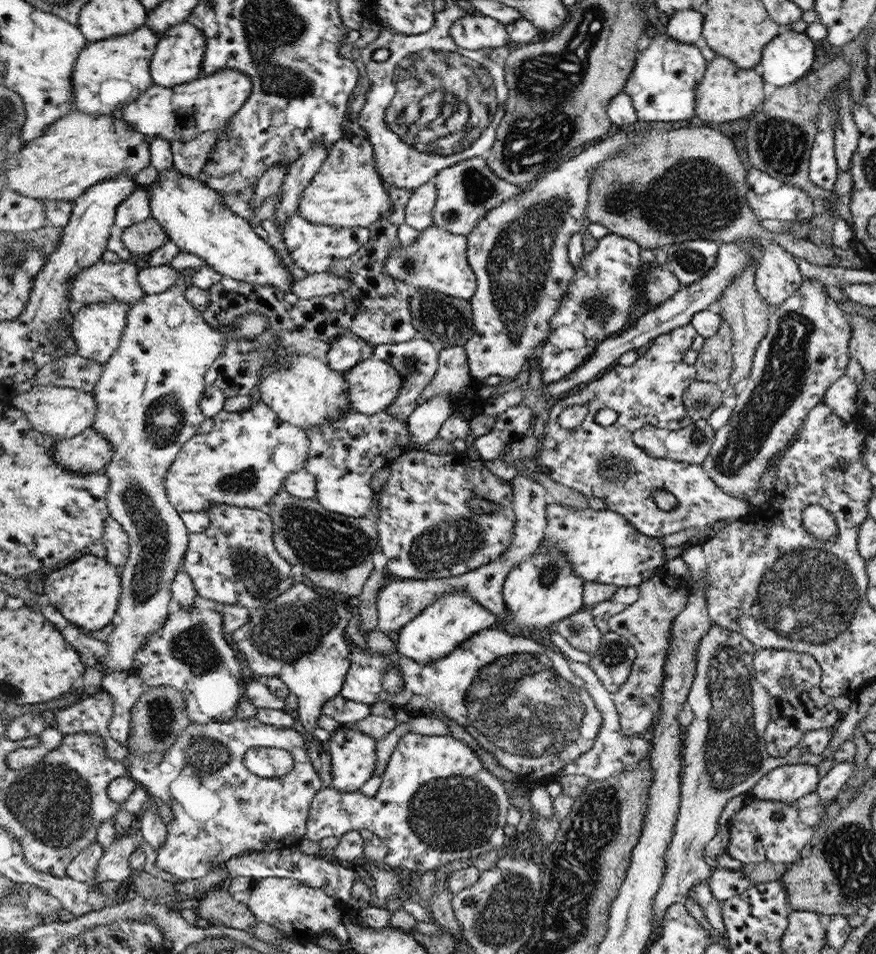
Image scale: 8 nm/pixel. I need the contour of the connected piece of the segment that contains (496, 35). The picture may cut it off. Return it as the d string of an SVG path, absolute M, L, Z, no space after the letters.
M474 12L456 20L449 34L456 46L466 50L501 48L510 43L506 26Z

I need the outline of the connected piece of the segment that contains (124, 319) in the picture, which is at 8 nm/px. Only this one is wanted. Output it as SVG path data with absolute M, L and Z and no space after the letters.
M119 301L104 304L96 302L87 304L75 313L73 332L79 343L79 354L100 364L107 363L118 352L123 342L131 310L131 304L120 304Z

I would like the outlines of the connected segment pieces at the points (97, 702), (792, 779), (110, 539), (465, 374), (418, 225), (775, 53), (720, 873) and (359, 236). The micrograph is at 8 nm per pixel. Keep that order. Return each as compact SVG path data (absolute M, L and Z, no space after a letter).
M103 688L87 699L59 710L53 723L66 735L83 732L102 735L106 739L109 755L124 760L132 752L128 745L112 736L111 724L116 705L116 697Z
M787 764L768 772L746 796L749 800L784 801L790 805L816 791L818 784L817 766Z
M113 517L108 518L108 528L103 541L107 547L107 560L118 568L125 568L132 555L131 537L124 526Z
M462 346L439 348L439 370L420 395L419 404L433 396L444 393L454 412L462 415L466 406L471 405L471 418L481 414L482 401L478 388L484 385L484 380L478 380L471 375L470 360L467 351Z
M434 179L414 189L405 206L405 223L419 232L433 223L433 210L437 197Z
M787 28L764 48L758 71L763 80L784 87L803 79L816 60L814 44L805 33Z
M722 867L713 869L709 882L714 898L719 902L748 890L752 885L754 884L750 883L750 879L741 870L733 871Z
M299 211L281 226L283 242L288 248L290 258L294 260L294 264L308 274L328 271L335 260L347 259L350 255L354 255L359 248L366 246L371 238L371 231L368 227L334 228L327 224L312 224L306 217L300 216Z

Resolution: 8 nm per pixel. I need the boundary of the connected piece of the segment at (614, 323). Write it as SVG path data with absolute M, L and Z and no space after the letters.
M608 233L597 242L594 252L584 252L583 262L576 266L567 296L551 320L548 339L541 345L539 372L545 384L564 380L578 370L587 356L603 342L632 326L632 312L636 314L640 298L644 299L642 285L641 245L628 237Z

